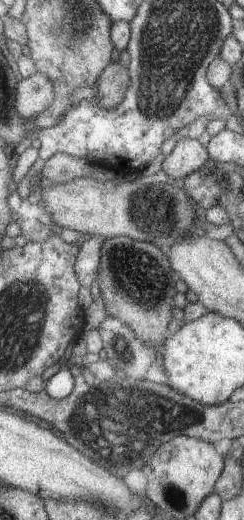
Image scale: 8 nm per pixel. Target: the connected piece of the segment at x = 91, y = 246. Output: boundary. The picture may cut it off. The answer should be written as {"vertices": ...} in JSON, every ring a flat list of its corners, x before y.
{"vertices":[[85,236,81,238,81,256,77,260,77,276,81,278,81,284,91,288,91,284,99,276,101,268,101,246,107,238,105,236]]}

